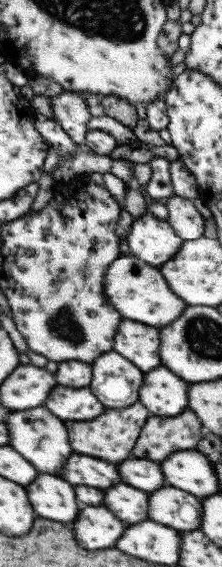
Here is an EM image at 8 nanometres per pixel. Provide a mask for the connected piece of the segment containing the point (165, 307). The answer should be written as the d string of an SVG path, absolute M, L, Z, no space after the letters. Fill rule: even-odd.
M131 255L119 256L105 268L103 293L111 307L122 315L122 319L144 323L155 328L170 324L187 306L167 287L158 268Z

